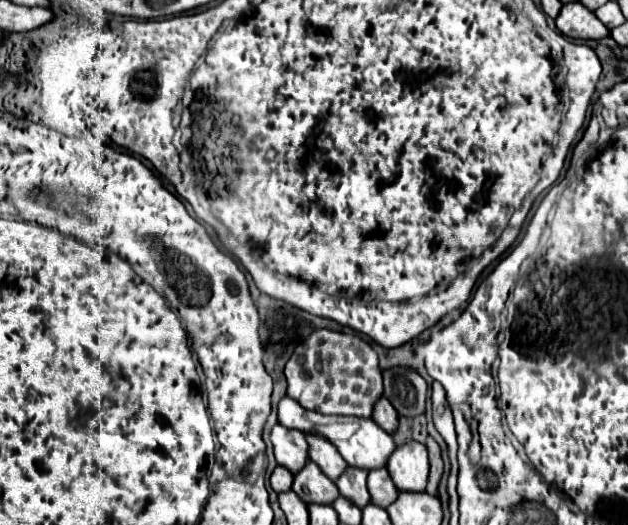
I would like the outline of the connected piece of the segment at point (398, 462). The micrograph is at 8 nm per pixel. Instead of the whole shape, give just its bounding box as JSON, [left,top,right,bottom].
[387,439,429,491]

